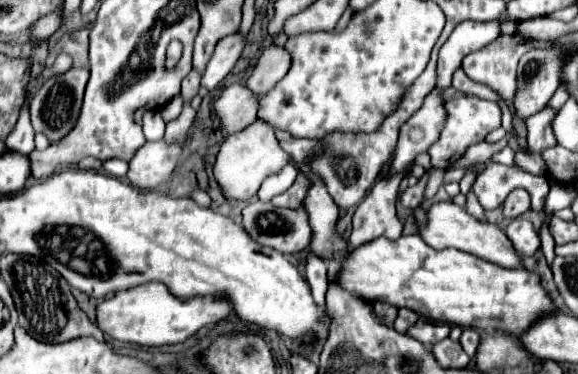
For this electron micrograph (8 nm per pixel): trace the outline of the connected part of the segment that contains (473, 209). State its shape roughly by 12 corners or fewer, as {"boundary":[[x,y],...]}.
{"boundary":[[474,193],[466,195],[466,210],[479,220],[484,218],[483,207]]}

